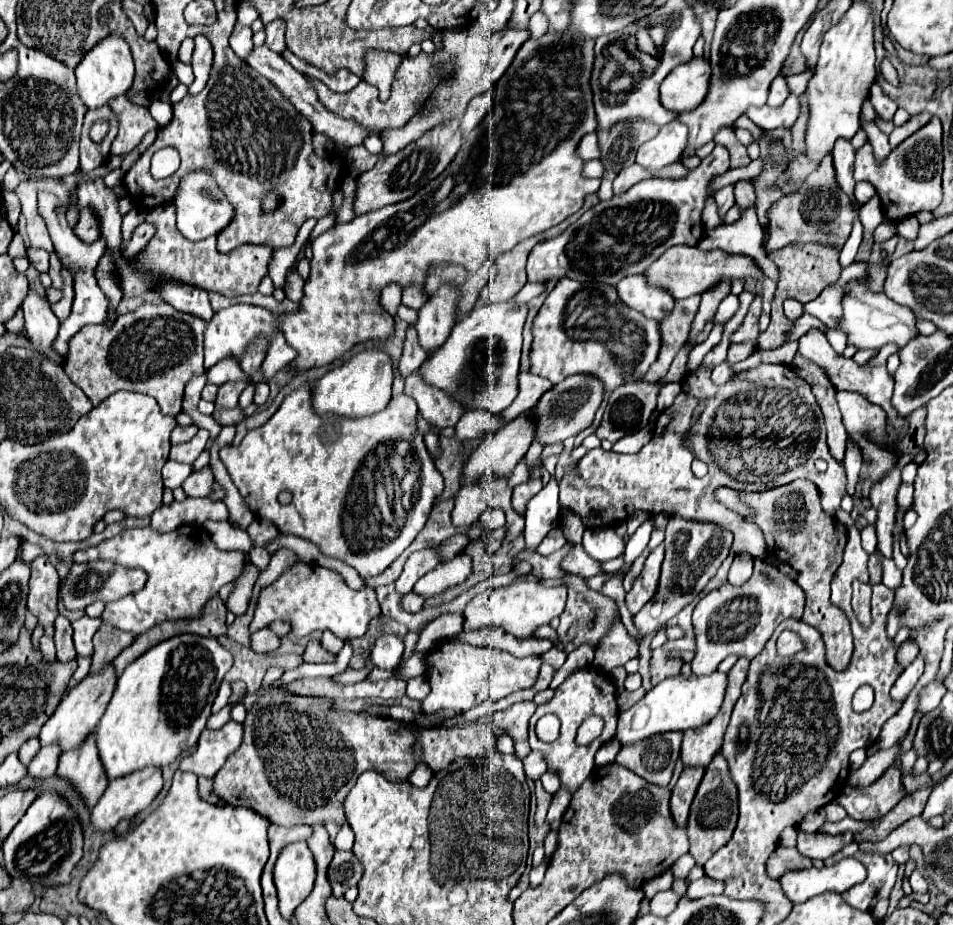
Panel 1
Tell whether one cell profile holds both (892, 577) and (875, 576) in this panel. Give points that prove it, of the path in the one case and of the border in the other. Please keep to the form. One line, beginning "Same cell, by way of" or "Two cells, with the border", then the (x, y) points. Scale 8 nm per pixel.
Two cells, with the border (877, 552), (883, 564), (883, 578), (881, 583)

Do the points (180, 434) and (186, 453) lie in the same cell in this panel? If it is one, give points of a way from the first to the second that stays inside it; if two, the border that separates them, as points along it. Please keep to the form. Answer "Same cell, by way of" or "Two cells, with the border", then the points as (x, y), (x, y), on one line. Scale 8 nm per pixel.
Two cells, with the border (171, 445), (178, 445), (189, 442), (194, 436), (196, 436), (199, 429)

